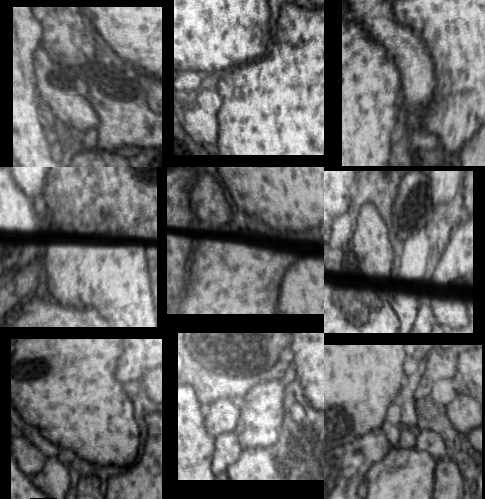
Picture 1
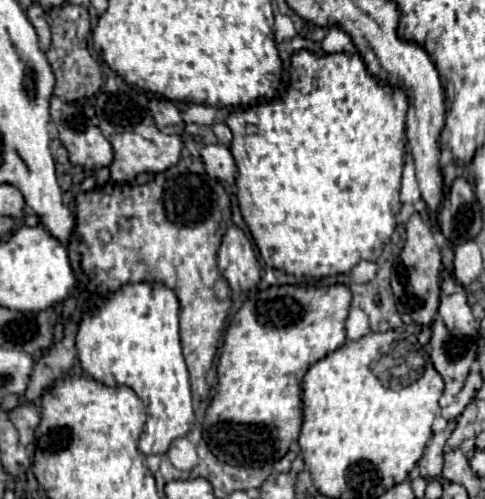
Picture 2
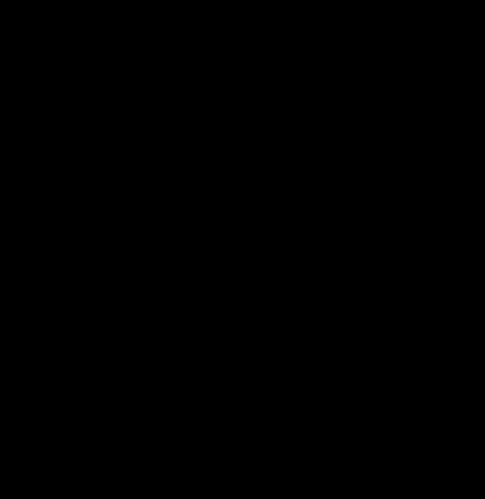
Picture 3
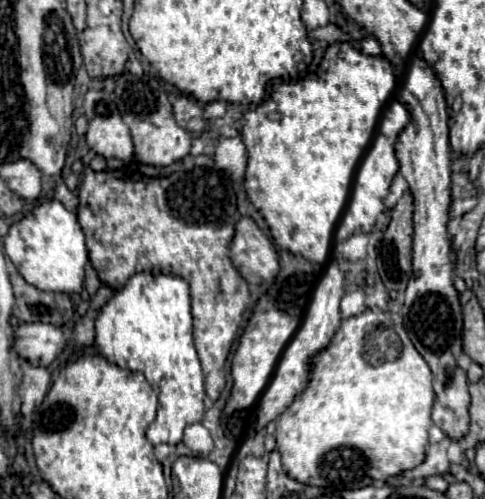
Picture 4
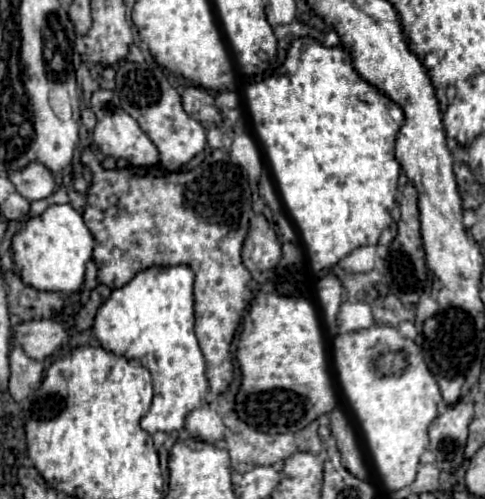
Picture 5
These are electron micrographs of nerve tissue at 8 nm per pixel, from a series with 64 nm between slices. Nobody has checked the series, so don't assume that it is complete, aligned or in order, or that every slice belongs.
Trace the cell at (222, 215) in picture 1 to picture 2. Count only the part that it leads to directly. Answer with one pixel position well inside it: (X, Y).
(238, 259)

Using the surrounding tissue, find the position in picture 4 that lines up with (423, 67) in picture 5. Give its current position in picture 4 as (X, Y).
(429, 69)

